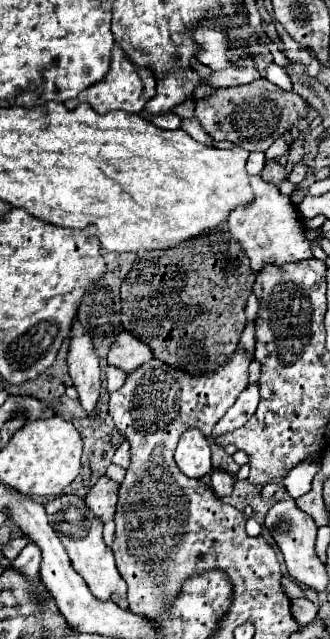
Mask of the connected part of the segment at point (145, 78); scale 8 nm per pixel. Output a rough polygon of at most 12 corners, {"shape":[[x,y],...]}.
{"shape":[[116,44],[110,72],[82,90],[68,110],[88,100],[98,114],[138,114],[156,94],[152,72]]}

